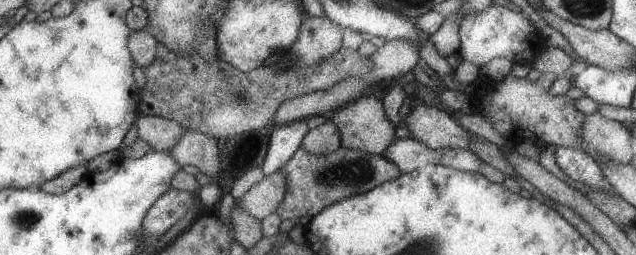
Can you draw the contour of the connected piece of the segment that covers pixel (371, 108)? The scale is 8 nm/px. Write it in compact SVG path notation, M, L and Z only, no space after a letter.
M360 96L354 102L348 102L342 109L338 109L329 115L332 122L341 129L341 146L349 149L358 149L373 154L384 154L384 150L390 148L390 144L396 142L396 129L388 120L384 112L383 102L371 96Z

